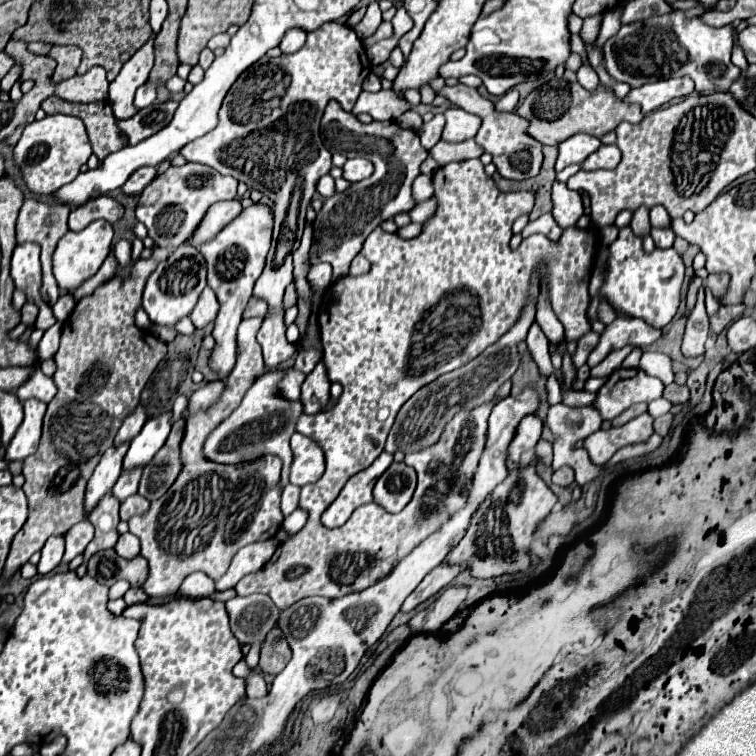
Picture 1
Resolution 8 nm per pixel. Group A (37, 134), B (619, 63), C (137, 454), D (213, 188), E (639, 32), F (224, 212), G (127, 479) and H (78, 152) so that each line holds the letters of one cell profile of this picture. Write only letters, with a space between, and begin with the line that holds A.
A H
B E
C
D
F
G

